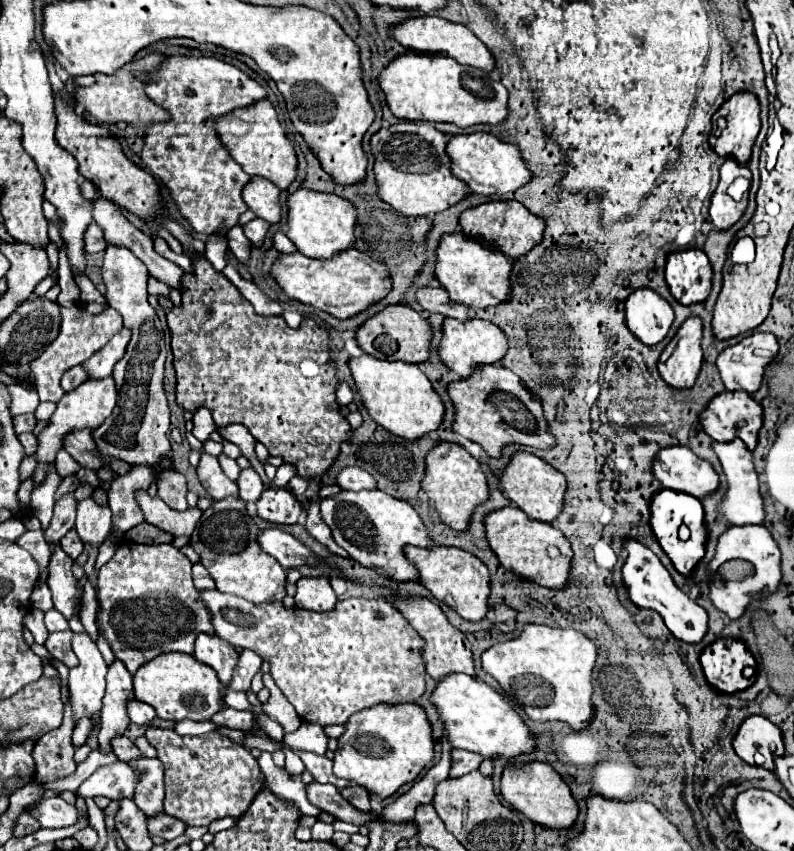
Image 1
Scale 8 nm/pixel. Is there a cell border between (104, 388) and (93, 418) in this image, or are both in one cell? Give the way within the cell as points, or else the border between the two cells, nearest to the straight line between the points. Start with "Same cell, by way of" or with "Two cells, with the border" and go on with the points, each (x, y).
Same cell, by way of (95, 402)

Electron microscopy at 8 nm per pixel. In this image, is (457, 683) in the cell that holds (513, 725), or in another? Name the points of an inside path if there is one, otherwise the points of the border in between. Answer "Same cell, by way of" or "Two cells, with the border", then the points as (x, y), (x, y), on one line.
Same cell, by way of (456, 692)

